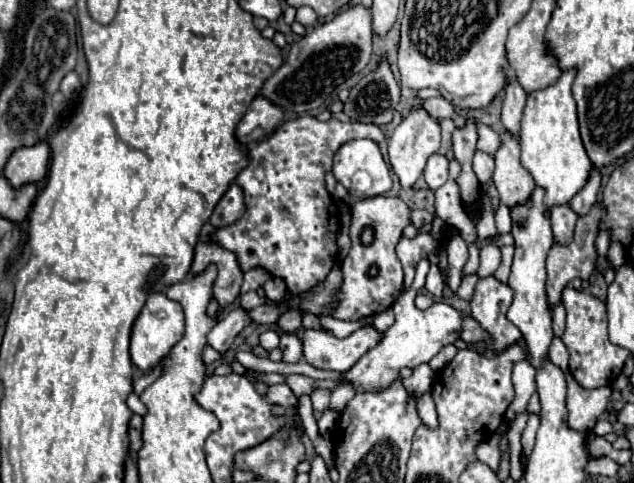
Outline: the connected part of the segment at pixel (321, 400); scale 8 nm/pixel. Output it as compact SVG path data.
M323 389L315 391L311 395L311 401L313 401L313 409L317 409L317 411L327 409L329 407L329 391L323 391Z

